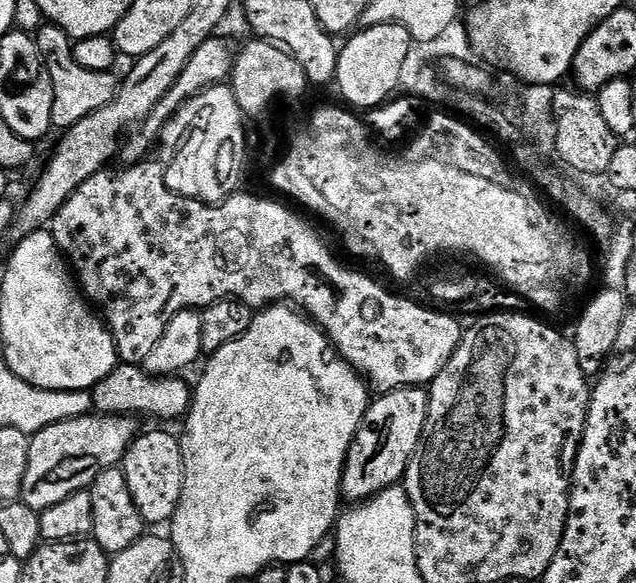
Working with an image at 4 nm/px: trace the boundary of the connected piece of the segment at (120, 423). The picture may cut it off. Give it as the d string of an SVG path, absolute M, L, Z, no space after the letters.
M90 413L81 415L78 419L68 419L62 423L51 425L37 432L29 441L29 456L27 457L27 477L23 479L20 502L31 509L42 512L51 505L59 505L59 501L67 501L71 493L92 488L93 483L107 469L118 466L124 460L125 452L139 434L138 420L128 415L102 415Z

